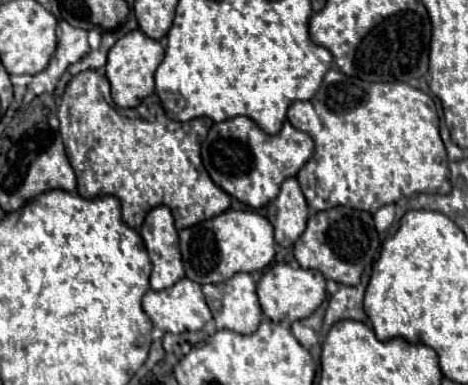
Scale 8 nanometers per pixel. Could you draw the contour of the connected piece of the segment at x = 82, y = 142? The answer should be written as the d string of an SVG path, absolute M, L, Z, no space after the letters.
M83 70L73 76L61 96L57 112L61 122L59 132L69 156L69 162L77 176L77 192L83 198L95 198L97 194L113 194L121 200L121 214L127 226L139 230L143 216L155 206L169 206L175 218L177 230L189 228L199 220L207 220L225 212L231 204L231 196L213 184L201 162L201 132L211 126L209 118L195 118L189 122L175 122L165 116L159 98L147 96L137 108L119 108L109 94L109 80L97 70Z

